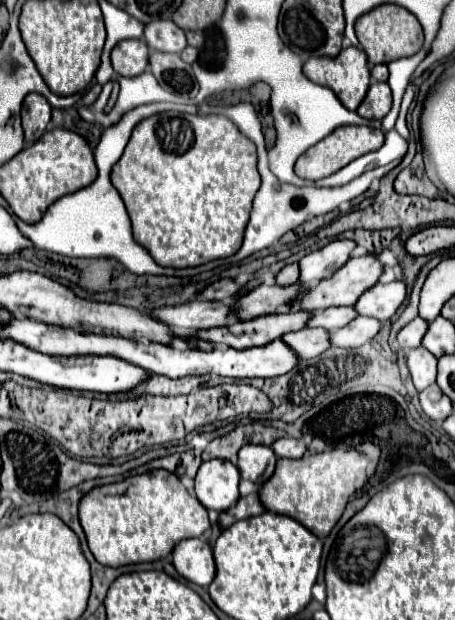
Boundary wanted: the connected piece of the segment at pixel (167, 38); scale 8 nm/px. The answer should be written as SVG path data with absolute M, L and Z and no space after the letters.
M156 20L146 24L144 38L150 50L158 52L176 52L180 54L188 42L182 28L178 28L172 20Z

